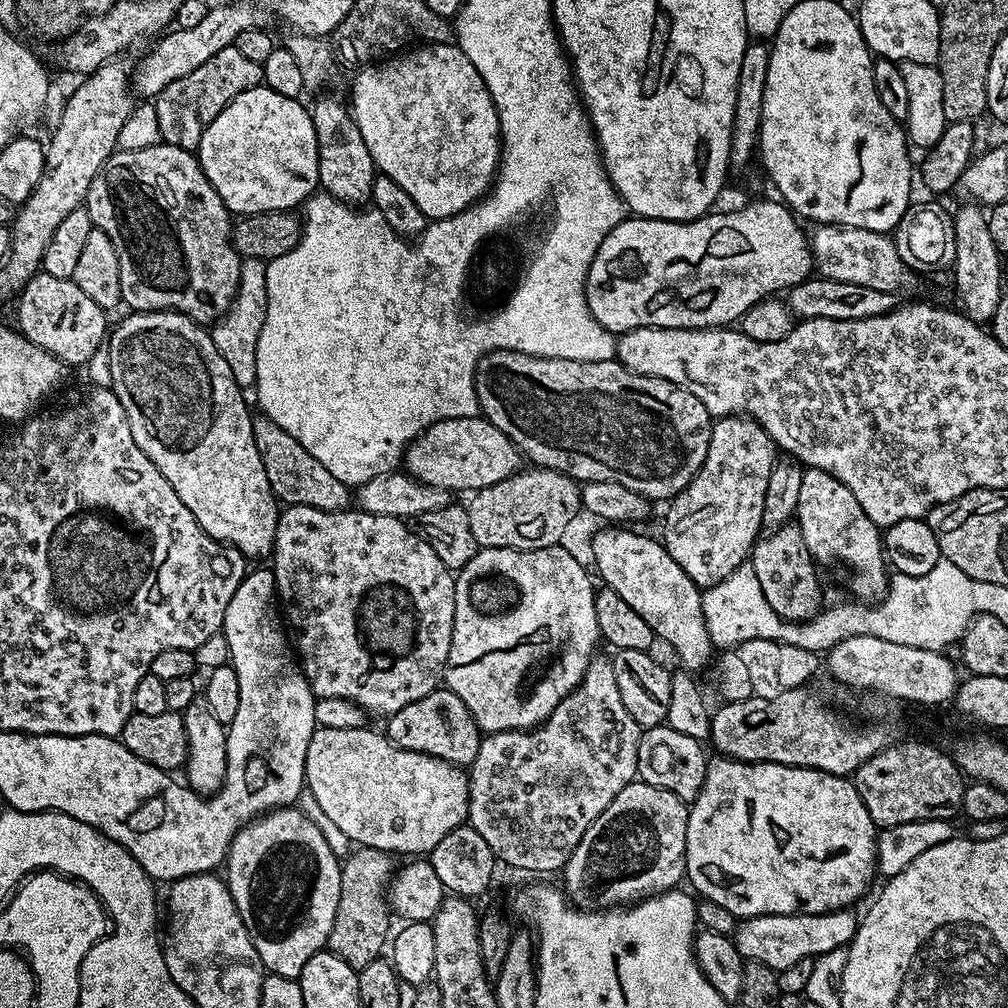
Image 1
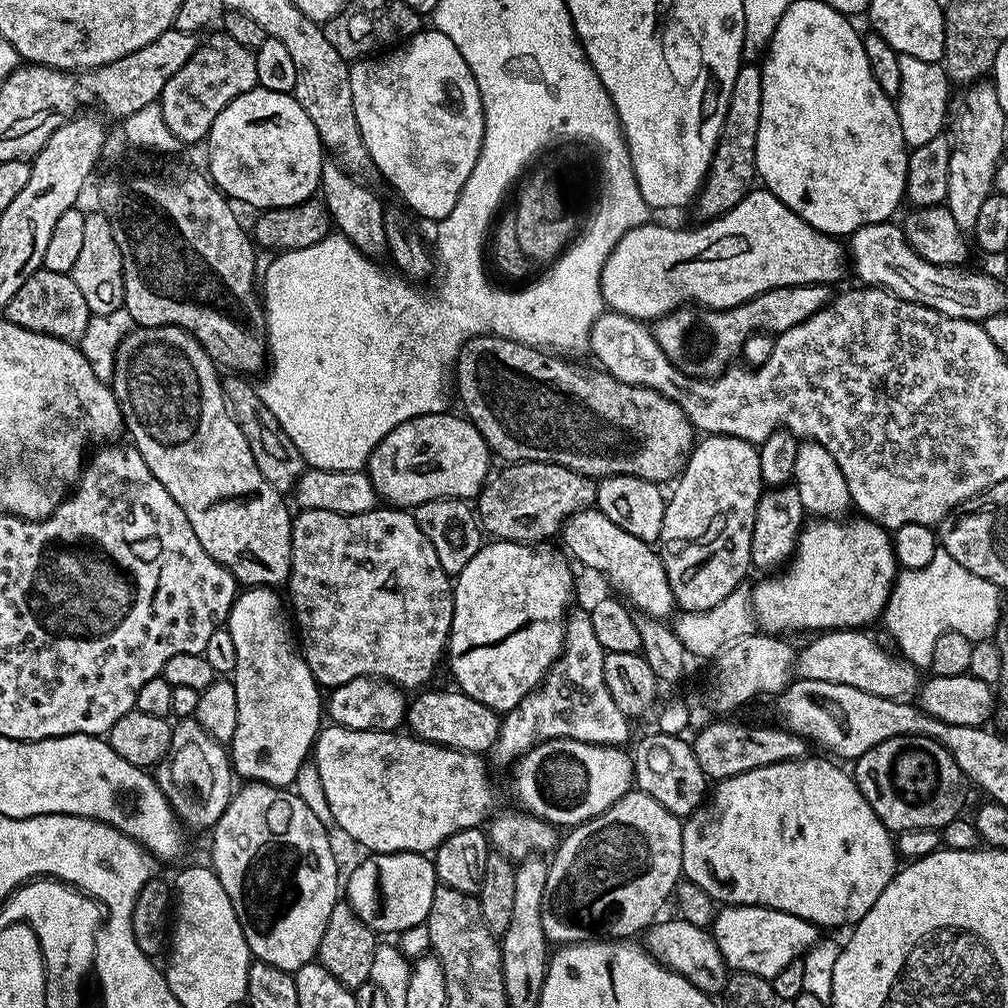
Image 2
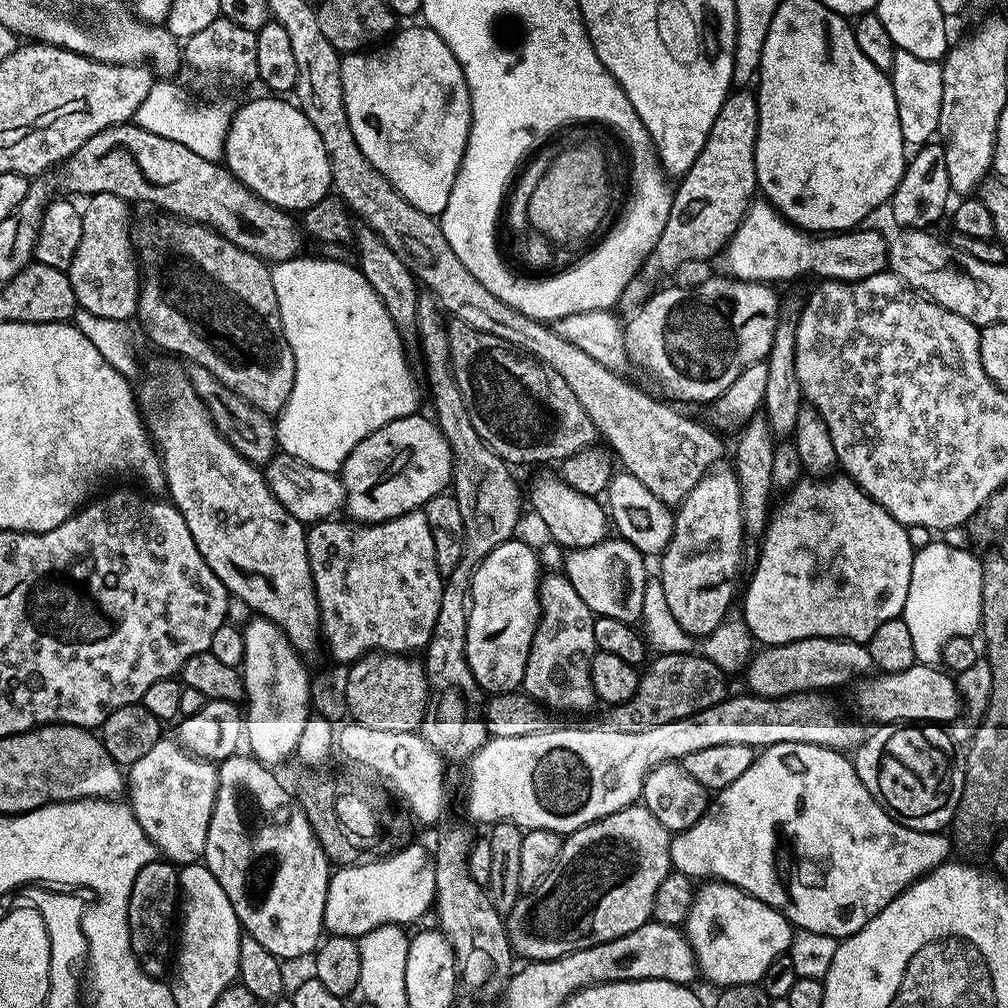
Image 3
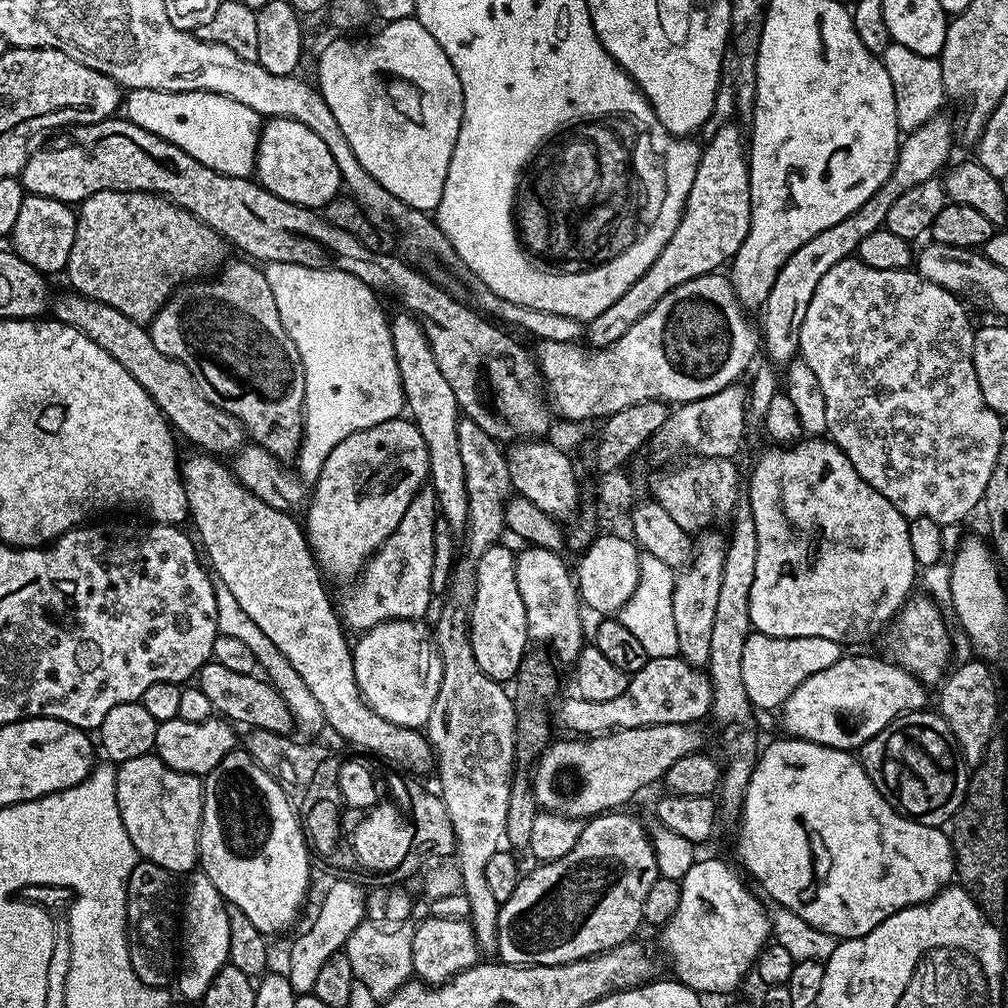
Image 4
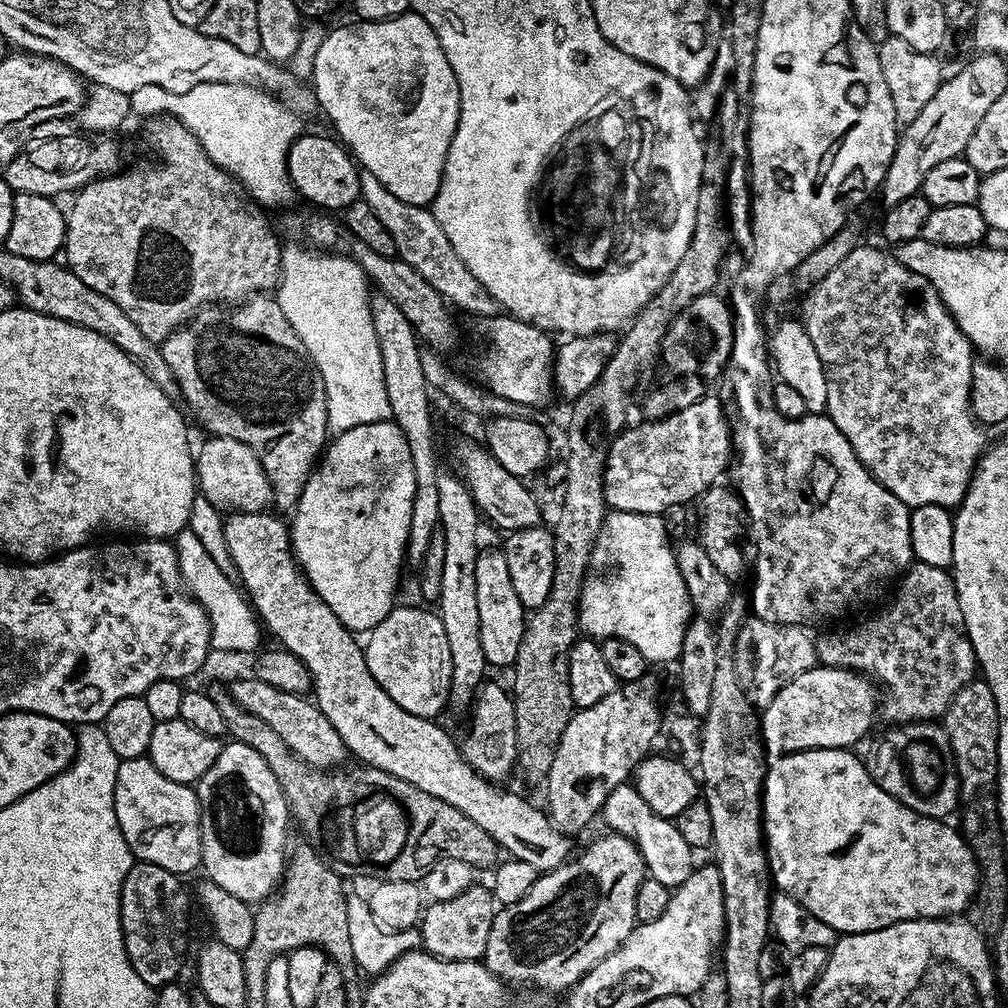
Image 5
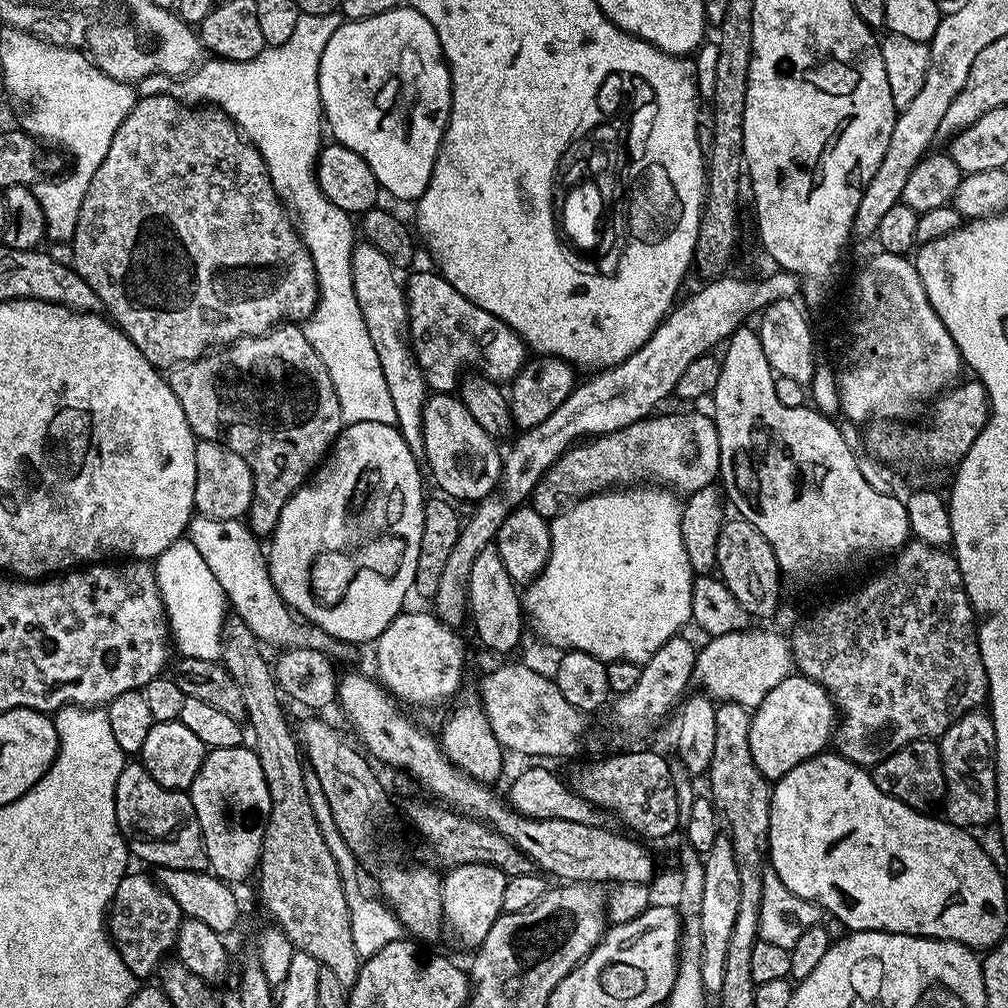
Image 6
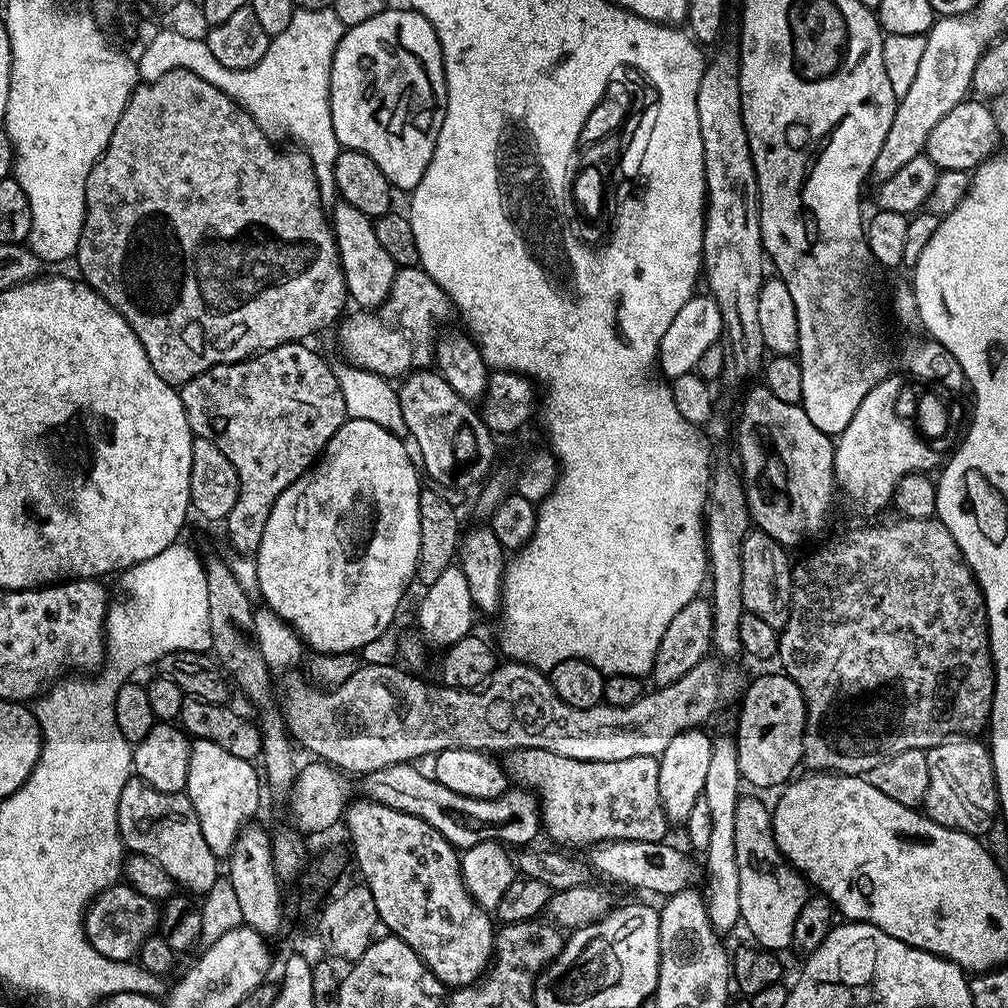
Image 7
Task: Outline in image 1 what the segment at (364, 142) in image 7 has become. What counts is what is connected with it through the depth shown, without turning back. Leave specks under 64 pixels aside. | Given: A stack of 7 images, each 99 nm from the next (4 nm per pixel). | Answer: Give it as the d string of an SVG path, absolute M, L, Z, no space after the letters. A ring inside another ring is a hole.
M455 43L420 44L411 50L401 51L379 62L369 62L357 72L360 73L352 80L350 111L362 134L362 142L366 142L366 150L370 150L370 158L376 163L377 169L383 175L394 178L394 182L398 182L398 186L402 186L402 190L406 190L406 194L410 194L410 198L418 202L418 210L422 210L422 214L426 214L429 221L445 220L460 212L465 212L491 189L498 175L502 151L498 110L490 98L490 90L486 90L486 82L482 82L482 74L474 70L474 62L470 62L470 58L466 58L466 54L462 54L462 50Z

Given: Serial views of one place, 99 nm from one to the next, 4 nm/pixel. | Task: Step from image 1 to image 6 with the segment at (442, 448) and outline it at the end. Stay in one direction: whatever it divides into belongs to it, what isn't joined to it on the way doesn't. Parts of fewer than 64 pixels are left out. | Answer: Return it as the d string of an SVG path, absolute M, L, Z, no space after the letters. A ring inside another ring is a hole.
M358 422L340 429L339 436L332 443L326 459L317 467L316 471L305 480L301 488L294 493L282 506L282 514L278 518L278 526L272 531L270 543L267 545L266 557L269 576L277 588L278 594L297 617L303 618L309 624L316 624L336 639L345 644L361 646L369 640L375 642L391 624L391 620L399 615L405 607L404 599L413 591L415 586L415 570L418 565L419 547L422 543L423 510L426 501L424 494L424 480L420 477L421 463L406 446L400 431L395 424L382 422Z

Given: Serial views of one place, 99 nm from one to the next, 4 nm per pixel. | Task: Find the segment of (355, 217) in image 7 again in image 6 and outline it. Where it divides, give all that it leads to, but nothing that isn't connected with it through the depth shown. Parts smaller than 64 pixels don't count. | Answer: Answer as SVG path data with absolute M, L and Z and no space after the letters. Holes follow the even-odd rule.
M360 242L352 249L352 281L354 282L354 298L358 302L358 310L362 310L362 322L366 322L366 334L370 334L370 342L378 354L378 374L386 378L386 390L390 390L390 400L396 415L396 429L402 434L406 446L417 458L424 455L423 442L423 408L430 397L430 389L424 380L422 370L412 352L412 345L408 339L408 298L405 285L399 280L398 269L378 250L378 246L367 242Z

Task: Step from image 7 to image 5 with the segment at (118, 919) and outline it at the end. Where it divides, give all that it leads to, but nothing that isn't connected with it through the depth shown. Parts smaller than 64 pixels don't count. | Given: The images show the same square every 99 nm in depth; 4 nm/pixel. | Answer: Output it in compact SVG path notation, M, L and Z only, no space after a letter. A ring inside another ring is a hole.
M145 860L133 863L131 870L126 874L126 878L122 882L122 890L120 891L120 921L122 922L122 934L124 935L124 953L128 956L130 966L134 966L134 974L138 974L138 978L142 978L144 984L150 985L154 990L159 990L166 984L173 983L177 979L176 976L184 968L184 955L188 952L188 900L190 904L190 892L184 889L184 884L177 873L170 870L162 870L162 866L154 866Z

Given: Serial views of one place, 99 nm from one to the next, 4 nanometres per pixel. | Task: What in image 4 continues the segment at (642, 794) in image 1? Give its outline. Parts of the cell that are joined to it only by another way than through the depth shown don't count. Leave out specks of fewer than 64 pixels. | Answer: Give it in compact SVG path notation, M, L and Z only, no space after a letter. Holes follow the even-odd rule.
M609 810L599 816L593 816L584 824L582 834L578 838L578 842L574 846L574 850L570 850L570 854L566 854L562 858L558 858L554 862L545 864L543 862L535 865L533 872L525 871L520 877L518 886L514 890L514 894L510 894L510 898L505 904L500 905L500 913L498 914L498 942L496 943L495 955L506 964L541 964L542 966L558 966L559 964L569 964L575 960L581 960L587 956L593 956L599 952L610 950L619 944L625 944L626 941L633 939L637 935L636 931L642 928L644 915L642 914L642 906L646 903L646 893L649 892L650 886L654 886L654 882L660 876L658 870L658 862L656 855L652 849L652 838L649 829L643 828L638 821L632 816L627 816L624 810Z

